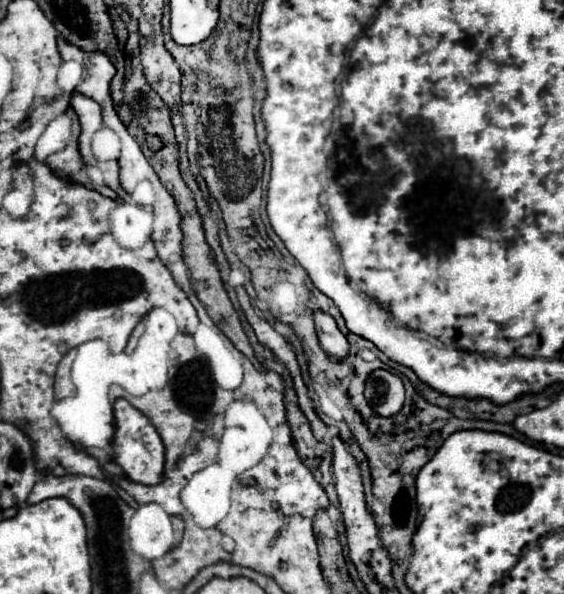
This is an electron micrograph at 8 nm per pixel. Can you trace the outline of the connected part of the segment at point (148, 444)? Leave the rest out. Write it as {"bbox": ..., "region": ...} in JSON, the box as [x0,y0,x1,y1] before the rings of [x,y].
{"bbox":[114,399,164,485],"region":[[[118,399],[114,403],[114,419],[116,419],[116,435],[114,435],[114,461],[124,469],[126,477],[134,483],[142,485],[158,485],[164,481],[164,443],[154,429],[154,425],[146,419],[144,413],[134,409],[126,399]]]}

